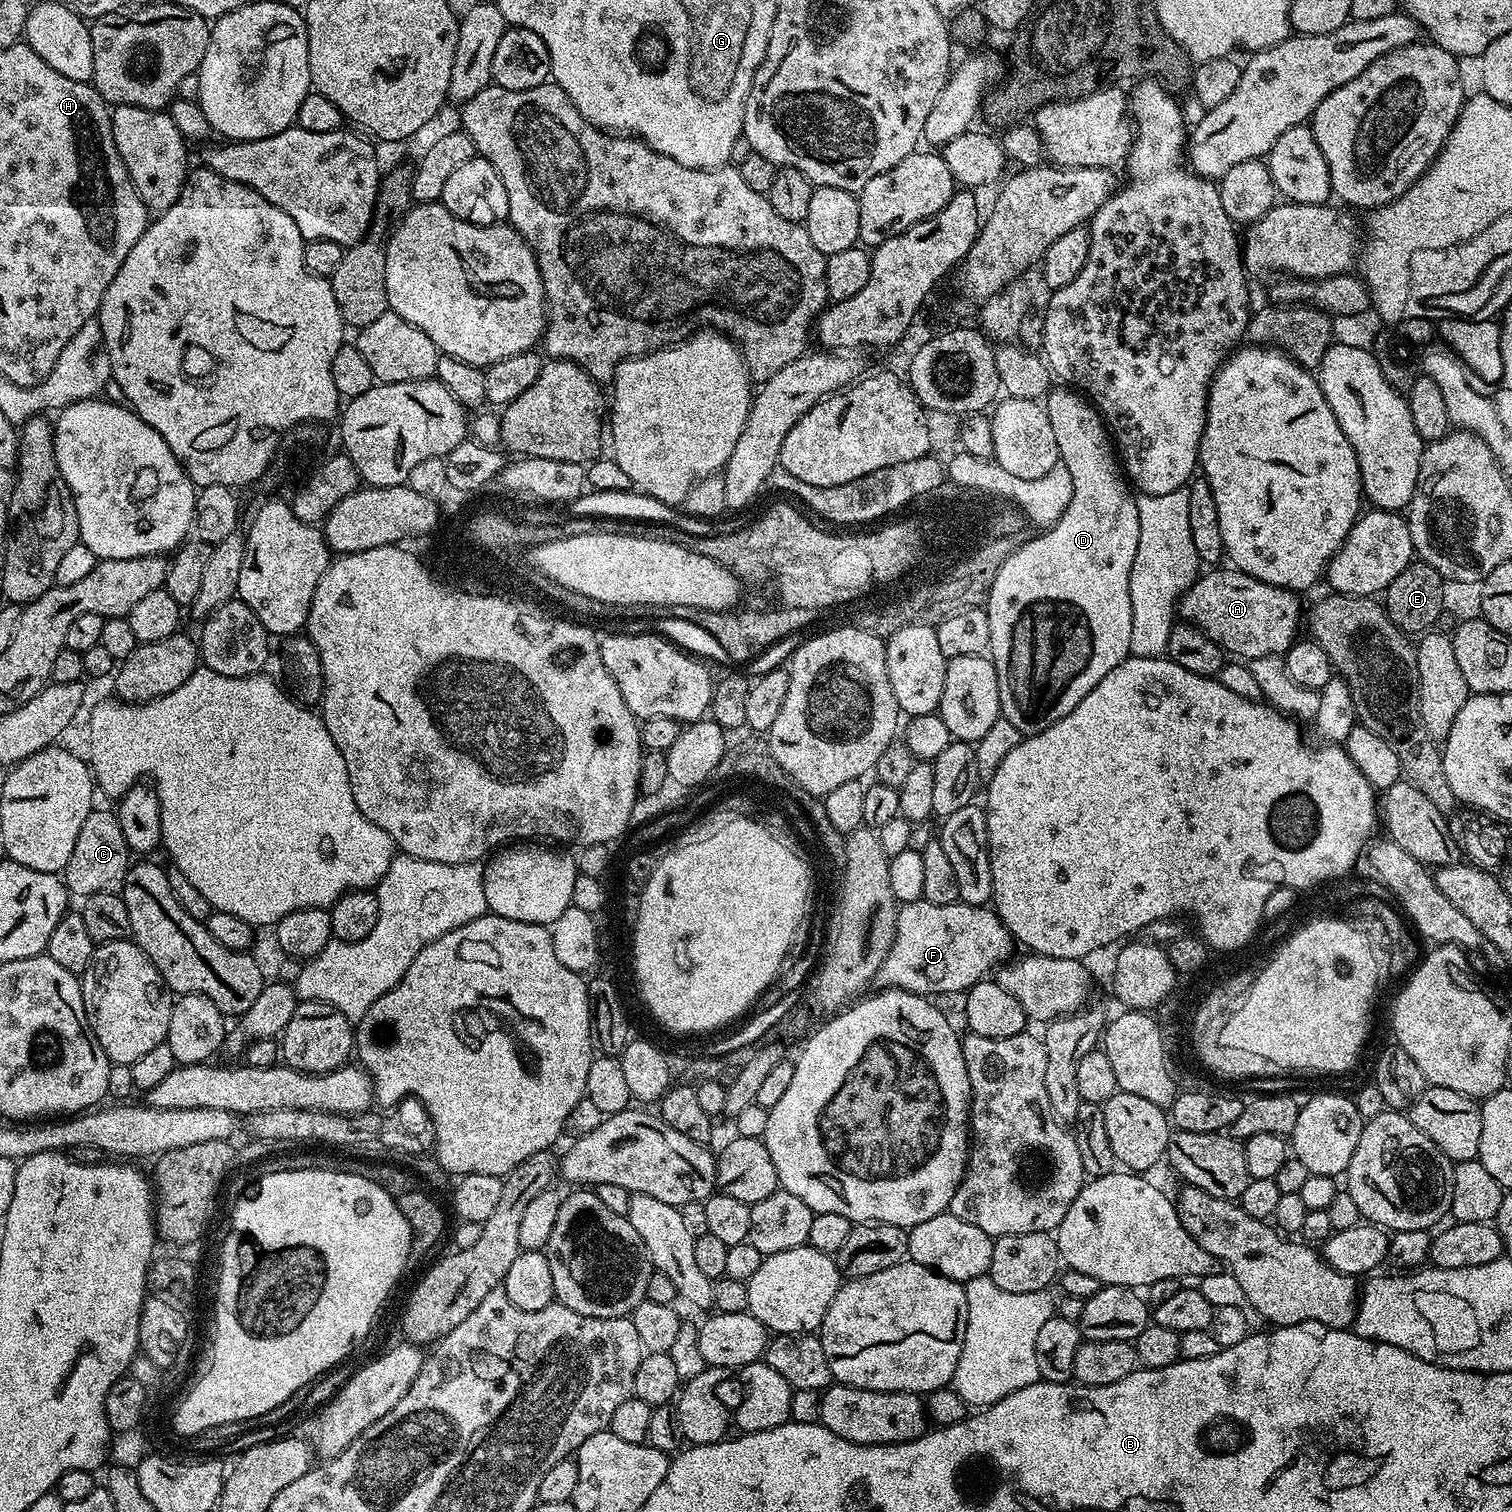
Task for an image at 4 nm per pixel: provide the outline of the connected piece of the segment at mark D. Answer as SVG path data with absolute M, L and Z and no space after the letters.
M1056 386L1049 391L1046 397L1046 407L1050 418L1050 427L1054 429L1054 439L1060 447L1060 459L1064 462L1073 478L1073 497L1070 498L1066 511L1057 518L1055 524L1045 527L1033 540L1021 543L1009 557L1001 564L993 586L989 590L986 601L986 611L990 618L990 659L994 670L998 674L998 686L1002 690L1012 688L1012 712L1010 718L1014 726L1018 726L1021 734L1031 734L1046 730L1054 722L1061 720L1114 666L1128 659L1130 655L1130 566L1134 566L1134 554L1138 554L1138 506L1136 496L1122 471L1122 465L1118 459L1116 445L1109 433L1108 425L1104 423L1103 416L1079 391L1068 386Z

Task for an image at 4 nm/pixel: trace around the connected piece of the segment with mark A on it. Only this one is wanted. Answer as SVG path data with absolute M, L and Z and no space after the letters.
M1232 566L1222 567L1205 571L1184 591L1178 605L1179 615L1201 628L1225 653L1241 661L1287 652L1298 639L1296 631L1302 628L1301 597L1291 588L1267 584L1250 574L1237 572Z

